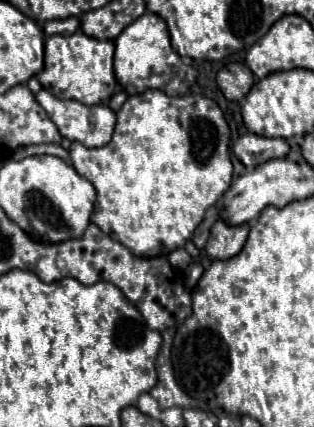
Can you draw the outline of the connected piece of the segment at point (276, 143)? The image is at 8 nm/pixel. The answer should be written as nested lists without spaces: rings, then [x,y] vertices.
[[[257,134],[239,136],[233,144],[235,156],[247,166],[247,170],[255,168],[255,164],[263,164],[263,160],[285,158],[291,150],[289,140],[285,138],[263,138]]]

